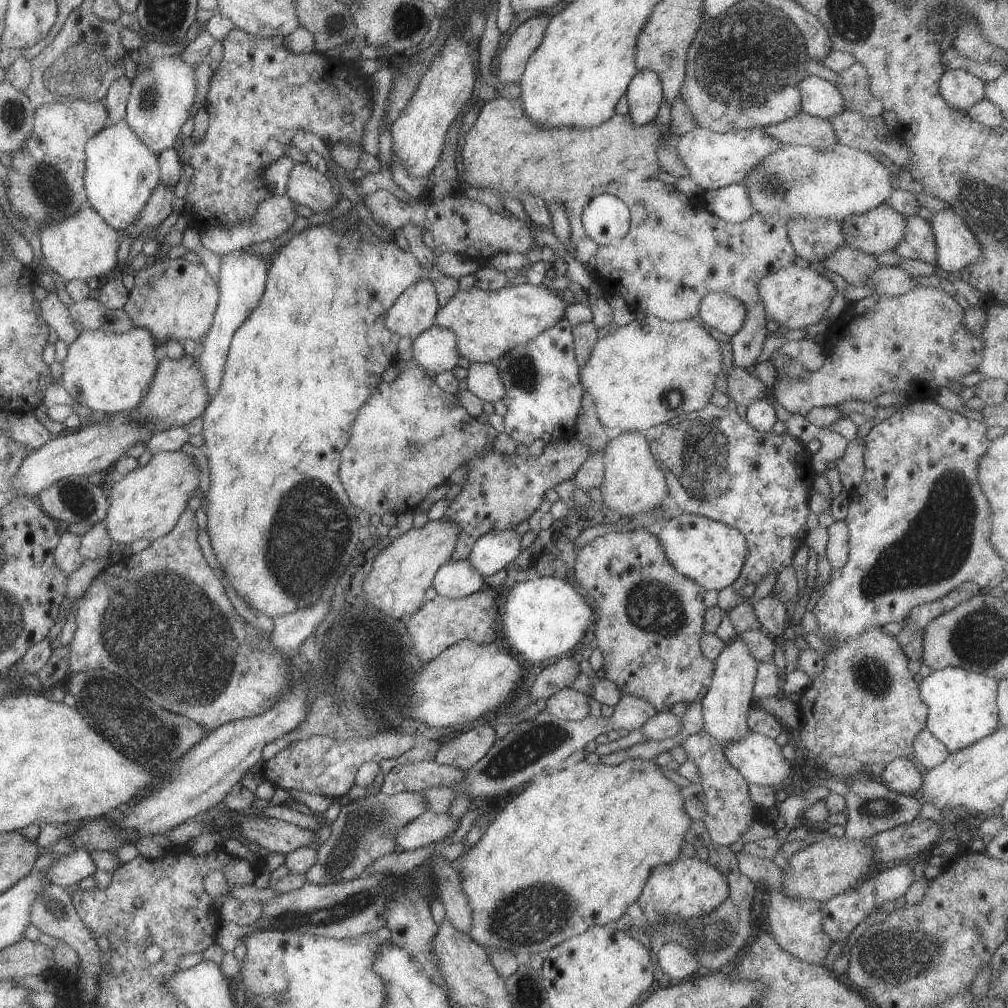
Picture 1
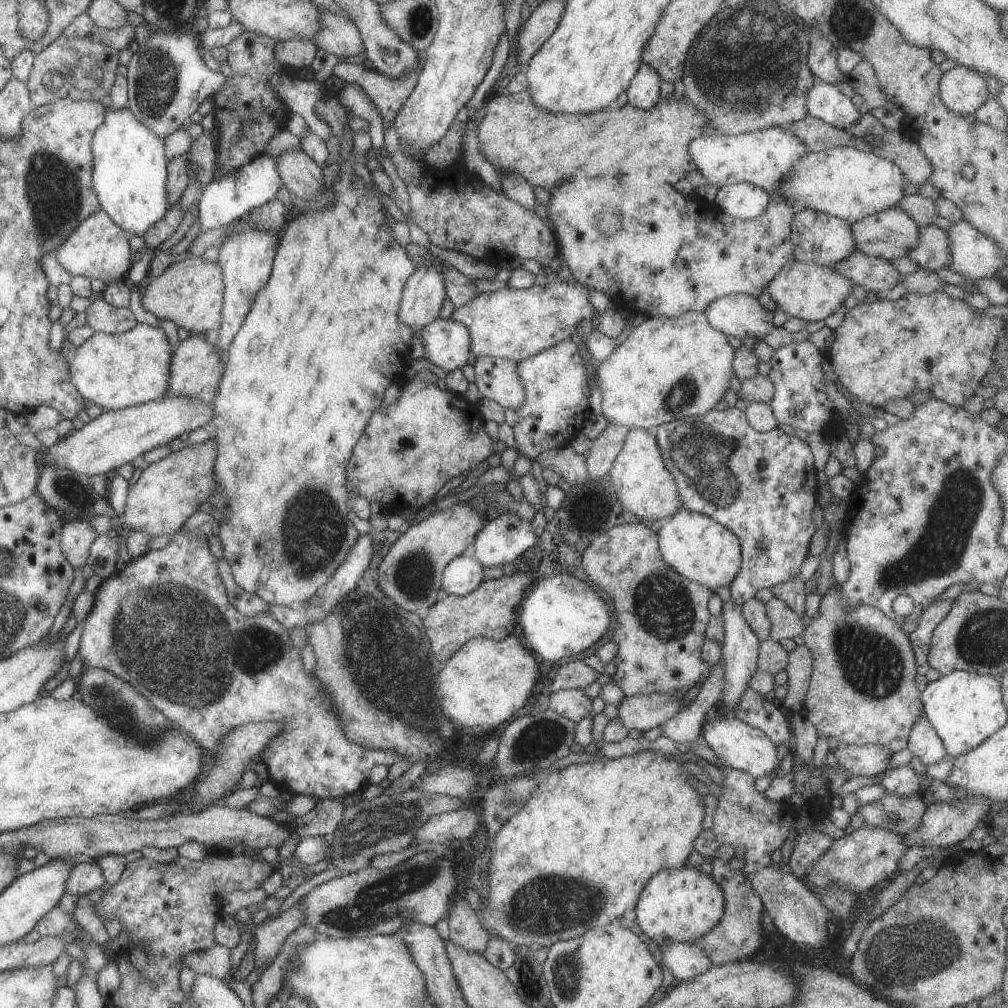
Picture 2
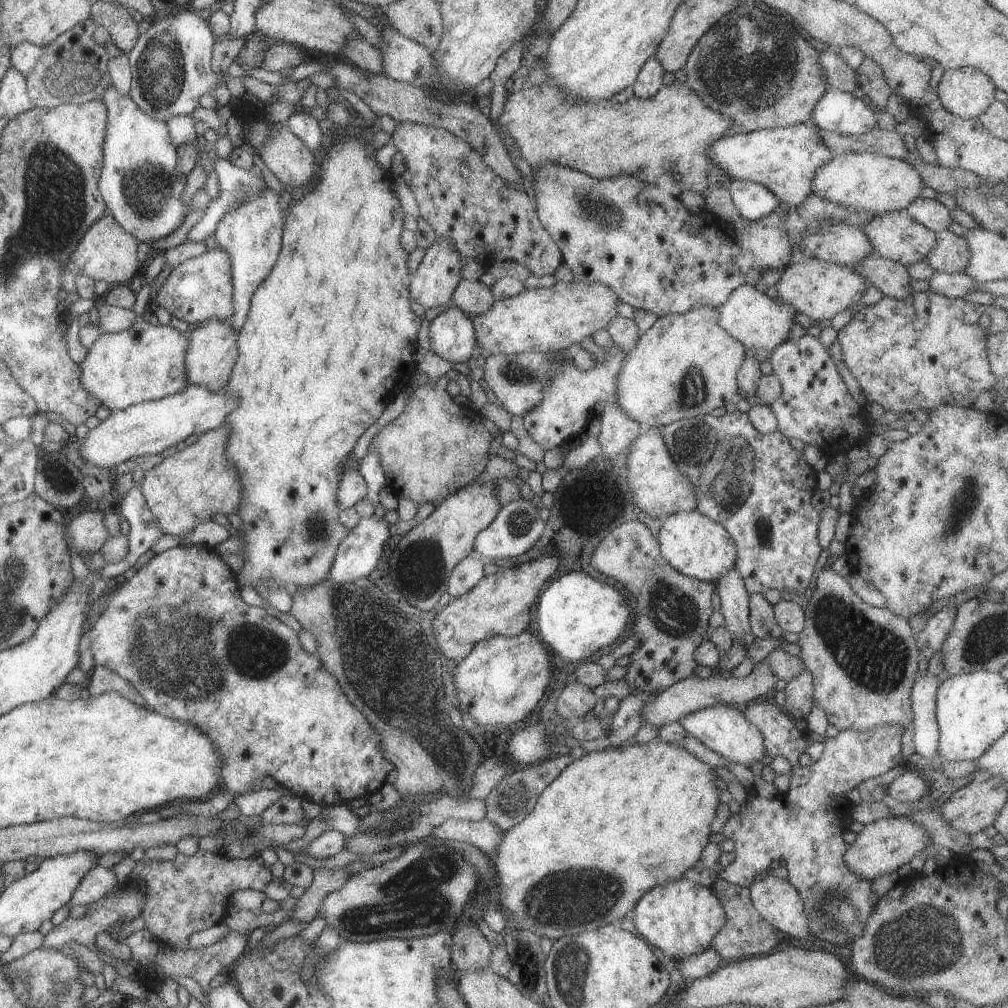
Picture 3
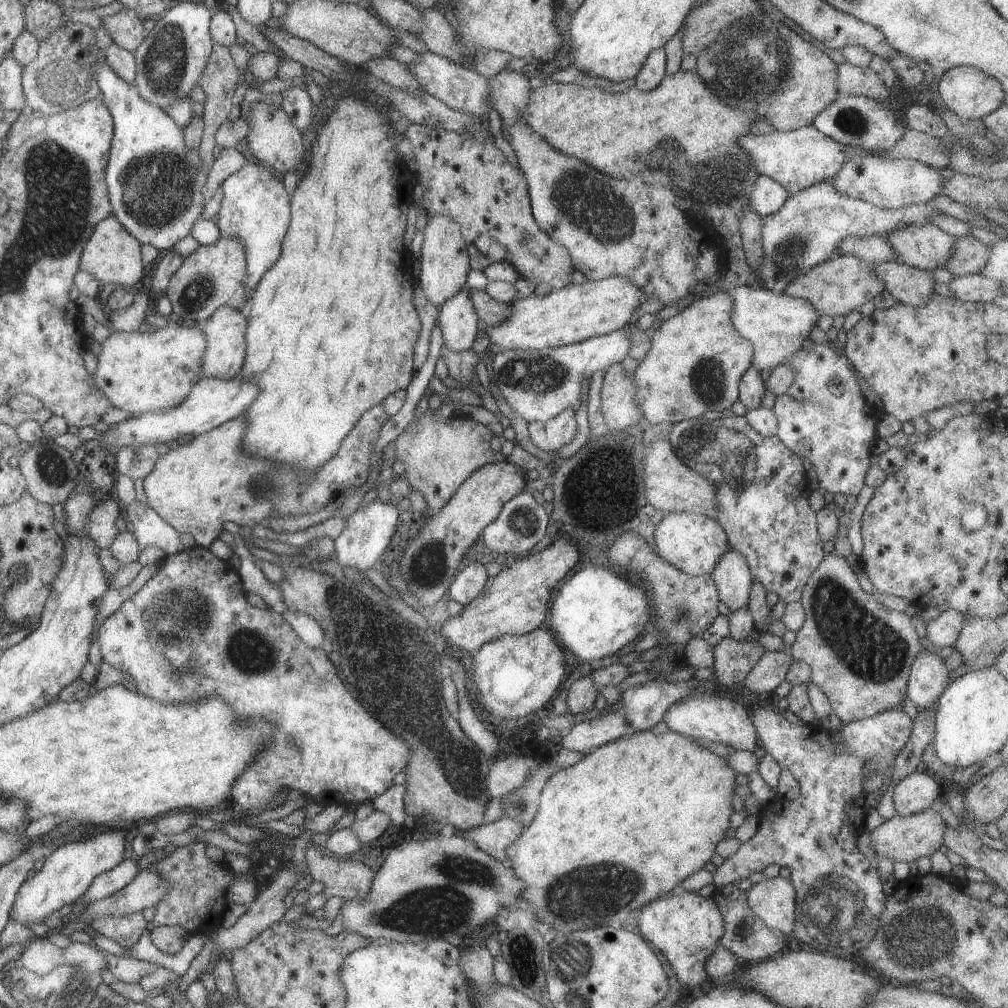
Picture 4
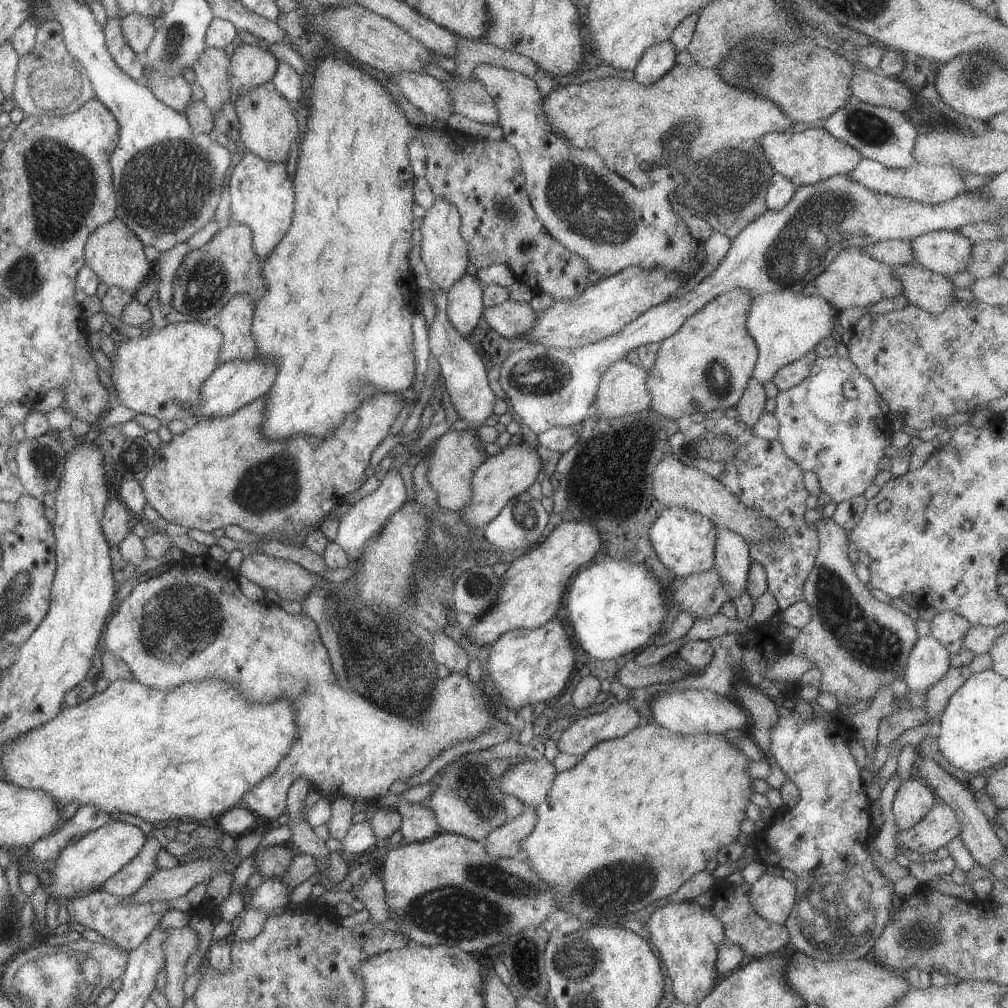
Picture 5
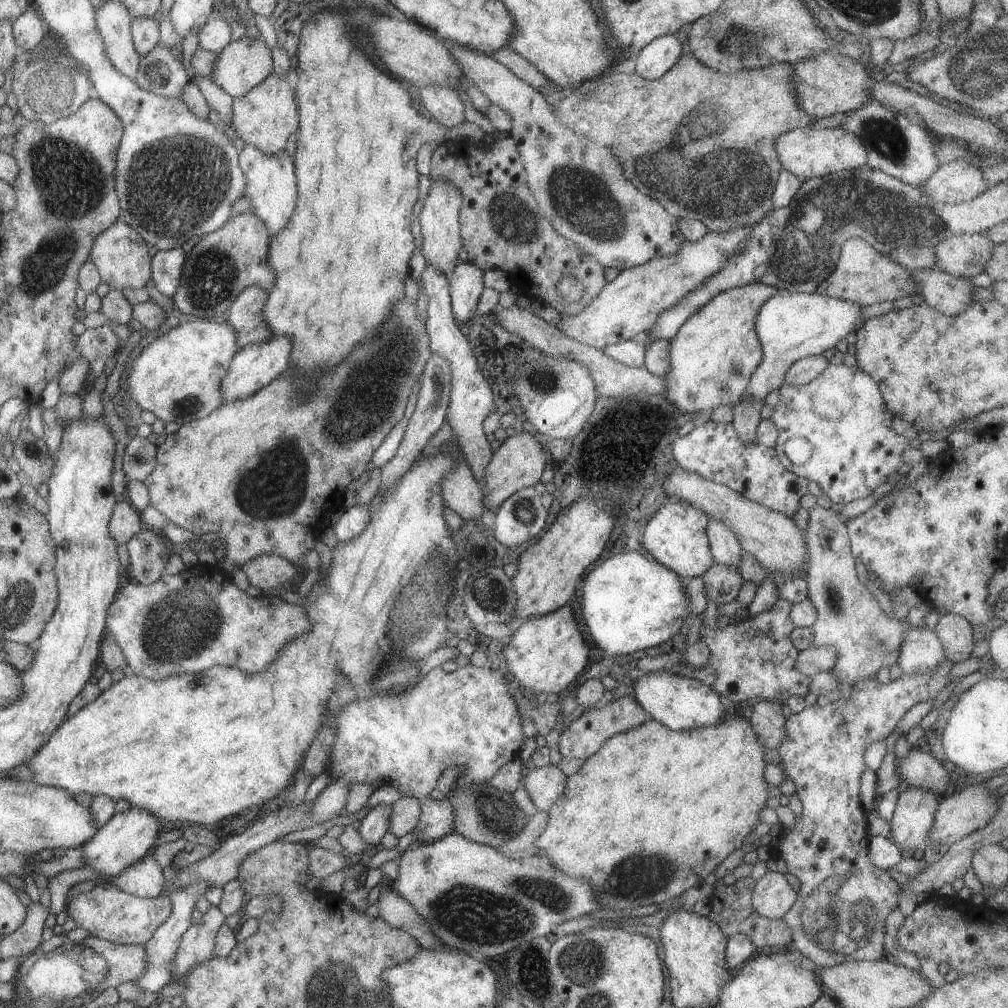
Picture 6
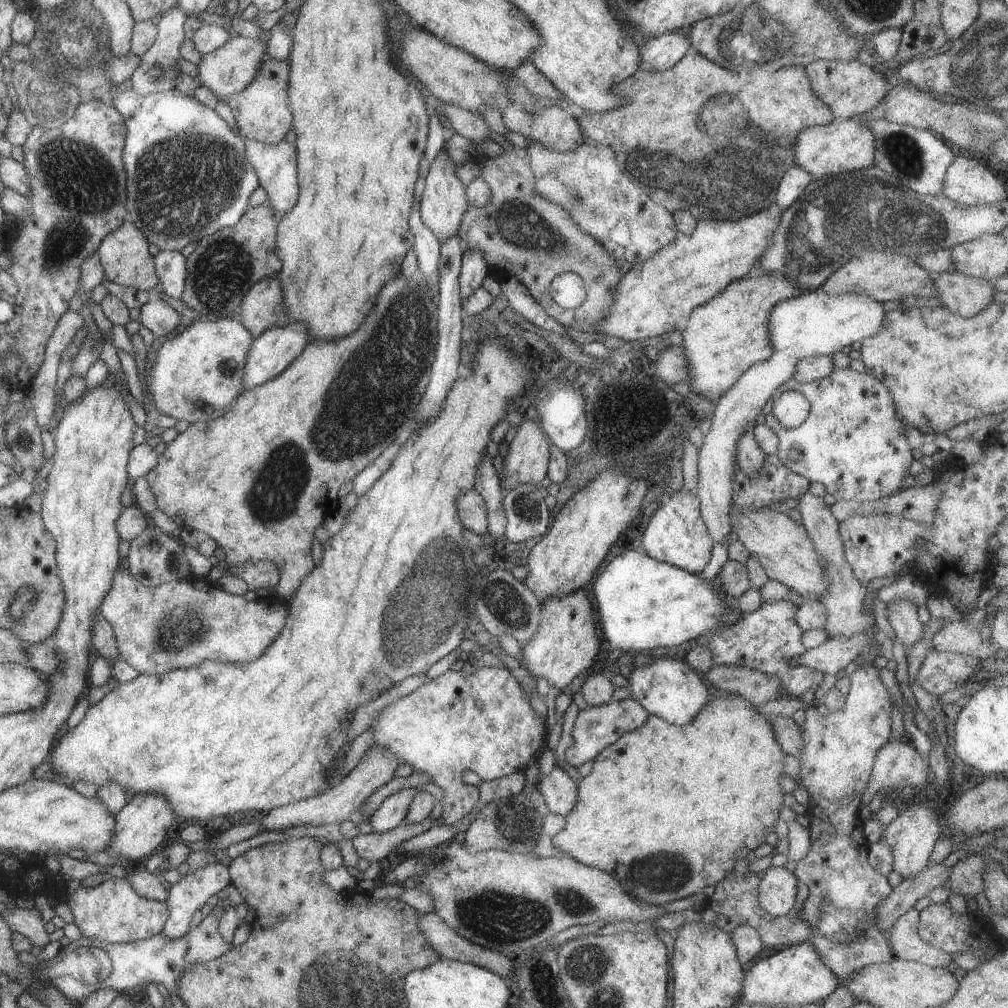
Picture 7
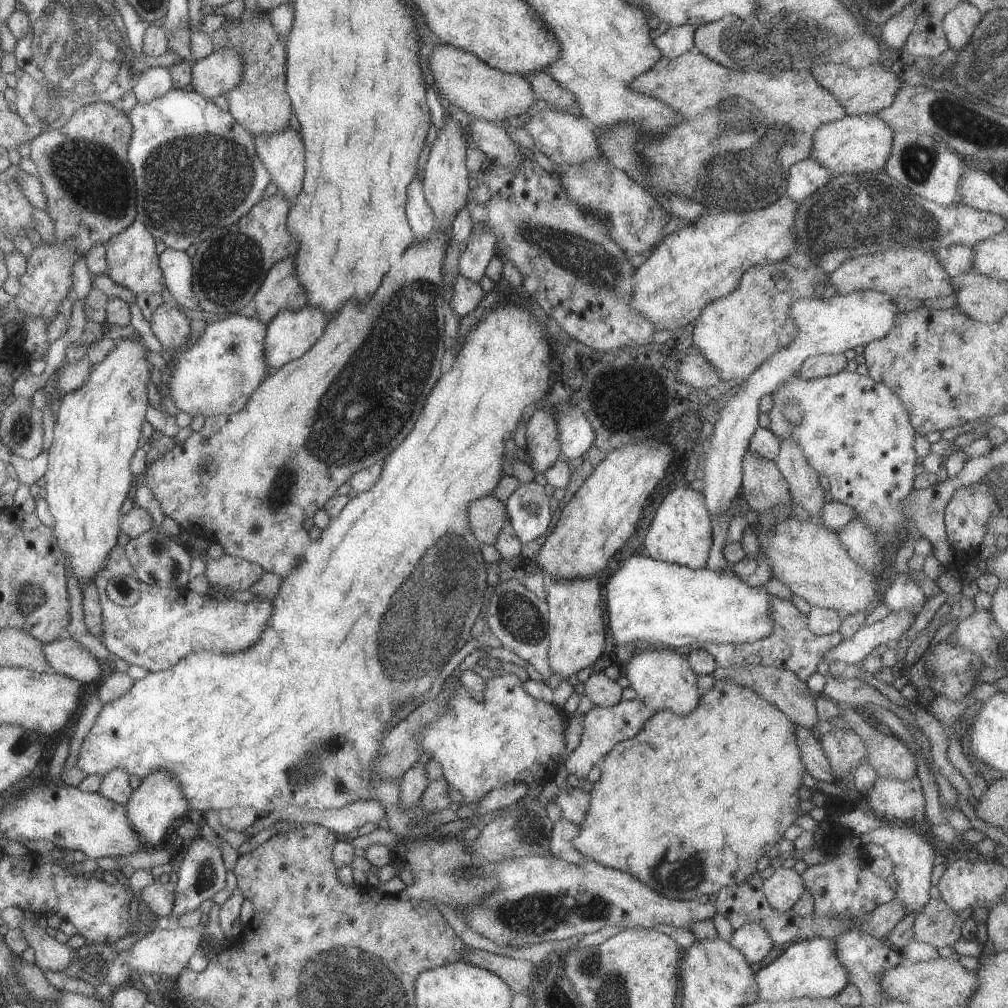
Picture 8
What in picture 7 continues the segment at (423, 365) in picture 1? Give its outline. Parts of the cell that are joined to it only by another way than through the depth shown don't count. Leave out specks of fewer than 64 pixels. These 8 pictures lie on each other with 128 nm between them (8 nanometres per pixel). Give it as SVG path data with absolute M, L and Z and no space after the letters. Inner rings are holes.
M470 248L464 252L459 276L461 298L472 296L472 292L482 287L482 282L486 276L490 276L490 271L489 264L480 250Z

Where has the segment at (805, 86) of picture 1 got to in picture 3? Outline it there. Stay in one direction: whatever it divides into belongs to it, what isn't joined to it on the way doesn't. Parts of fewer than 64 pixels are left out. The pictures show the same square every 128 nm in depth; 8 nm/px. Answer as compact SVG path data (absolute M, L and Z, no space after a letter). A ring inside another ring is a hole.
M827 86L826 93L820 98L817 106L812 112L812 123L824 131L840 135L862 135L878 128L877 117L874 115L873 107L868 108L865 98L855 98L851 93L840 91L838 88Z

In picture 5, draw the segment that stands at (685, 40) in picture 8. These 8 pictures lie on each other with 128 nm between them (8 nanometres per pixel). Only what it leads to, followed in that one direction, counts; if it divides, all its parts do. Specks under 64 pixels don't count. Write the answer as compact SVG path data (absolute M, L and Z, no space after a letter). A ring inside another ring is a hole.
M670 40L650 46L642 54L642 58L633 70L634 79L642 86L652 86L664 74L672 70L676 62L676 55L676 49Z

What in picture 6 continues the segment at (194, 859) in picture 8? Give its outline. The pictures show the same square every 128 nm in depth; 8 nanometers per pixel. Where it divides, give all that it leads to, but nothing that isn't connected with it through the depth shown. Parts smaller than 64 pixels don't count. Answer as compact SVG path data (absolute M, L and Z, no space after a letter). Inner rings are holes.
M200 880L200 882L188 884L186 888L180 888L180 890L174 888L170 894L167 894L170 902L172 902L171 913L170 916L156 929L154 936L144 944L144 948L146 948L146 972L144 972L140 978L133 980L138 988L159 994L163 986L174 979L172 972L170 972L170 962L172 962L176 951L180 946L182 935L188 928L190 928L190 926L192 926L193 922L190 920L190 916L192 916L192 912L196 910L198 898L200 895L204 896L204 894L208 892L210 886L212 886L212 884Z

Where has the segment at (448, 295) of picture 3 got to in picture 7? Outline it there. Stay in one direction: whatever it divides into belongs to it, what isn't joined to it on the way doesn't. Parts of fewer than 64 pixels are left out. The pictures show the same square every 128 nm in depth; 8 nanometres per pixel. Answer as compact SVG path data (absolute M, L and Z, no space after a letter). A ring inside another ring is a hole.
M443 147L440 150L429 167L429 174L425 178L426 184L420 200L422 220L442 243L459 232L462 217L468 210L469 202L466 198L466 186L458 178L456 163L448 155L446 148Z

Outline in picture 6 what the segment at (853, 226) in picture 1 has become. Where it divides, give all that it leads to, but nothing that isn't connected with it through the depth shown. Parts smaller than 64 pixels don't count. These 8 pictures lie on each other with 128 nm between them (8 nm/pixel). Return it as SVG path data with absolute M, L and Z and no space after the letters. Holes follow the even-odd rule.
M974 233L950 236L933 246L937 268L958 277L981 274L992 258L994 242L986 234Z

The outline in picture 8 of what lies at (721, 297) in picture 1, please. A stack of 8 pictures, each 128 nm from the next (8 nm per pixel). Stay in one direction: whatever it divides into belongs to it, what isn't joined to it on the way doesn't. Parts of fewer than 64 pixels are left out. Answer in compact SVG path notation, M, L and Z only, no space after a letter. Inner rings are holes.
M856 291L848 295L835 295L830 299L804 298L790 306L789 318L797 331L795 340L752 372L740 390L726 395L721 402L720 418L709 428L713 435L707 439L701 451L705 475L701 494L710 518L726 515L743 486L742 460L749 450L752 436L760 427L759 404L762 396L772 395L780 384L794 377L809 357L823 353L844 353L848 349L866 347L870 342L881 340L893 328L898 312L894 299L877 291Z

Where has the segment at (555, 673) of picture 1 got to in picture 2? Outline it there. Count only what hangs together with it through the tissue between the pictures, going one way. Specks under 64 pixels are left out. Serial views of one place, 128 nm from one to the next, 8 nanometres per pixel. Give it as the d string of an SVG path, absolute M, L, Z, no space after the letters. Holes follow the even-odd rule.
M570 658L566 664L558 668L557 676L552 680L550 690L560 691L561 689L584 689L595 682L599 674L587 666L583 660Z

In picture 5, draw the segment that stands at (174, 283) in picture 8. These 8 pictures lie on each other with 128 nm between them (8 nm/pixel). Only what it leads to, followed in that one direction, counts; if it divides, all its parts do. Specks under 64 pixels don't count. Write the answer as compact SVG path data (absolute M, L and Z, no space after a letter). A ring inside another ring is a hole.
M188 241L177 244L167 251L160 251L158 261L155 263L153 275L159 279L158 298L162 304L170 307L173 302L174 282L173 278L182 264L182 260L190 252Z

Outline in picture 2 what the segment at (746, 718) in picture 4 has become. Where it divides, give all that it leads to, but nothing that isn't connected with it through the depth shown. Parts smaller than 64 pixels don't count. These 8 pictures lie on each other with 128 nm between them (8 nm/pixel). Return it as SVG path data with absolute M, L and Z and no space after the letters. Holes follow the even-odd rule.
M718 711L712 712L704 722L702 735L716 757L731 770L744 771L755 780L760 777L775 775L780 770L779 752L773 741L769 740L769 737L758 728L739 720L738 716L728 716L720 714Z

